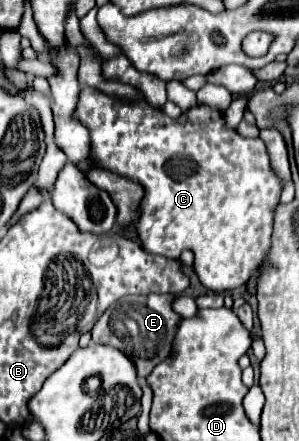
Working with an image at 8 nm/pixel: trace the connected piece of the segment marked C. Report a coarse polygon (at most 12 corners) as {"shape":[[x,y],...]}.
{"shape":[[83,87],[96,159],[146,251],[248,283],[282,193],[260,137]]}

